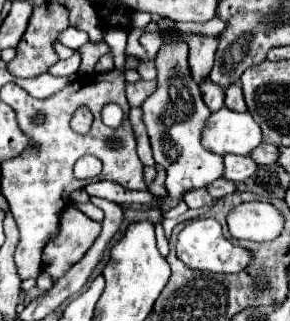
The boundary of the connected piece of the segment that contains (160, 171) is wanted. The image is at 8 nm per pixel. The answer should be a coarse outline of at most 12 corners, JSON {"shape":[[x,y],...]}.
{"shape":[[155,165],[157,177],[147,185],[153,195],[165,195],[165,167]]}

